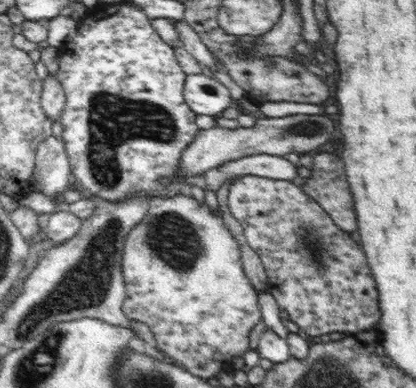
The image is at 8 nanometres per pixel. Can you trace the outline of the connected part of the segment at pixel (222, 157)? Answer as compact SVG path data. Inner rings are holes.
M295 114L283 118L259 117L255 125L249 128L221 127L199 129L191 144L185 147L180 158L180 173L178 176L187 186L191 181L199 181L212 168L220 167L223 163L235 161L245 156L267 154L271 156L285 156L290 152L299 154L310 153L321 148L333 138L335 132L335 118L325 115Z

